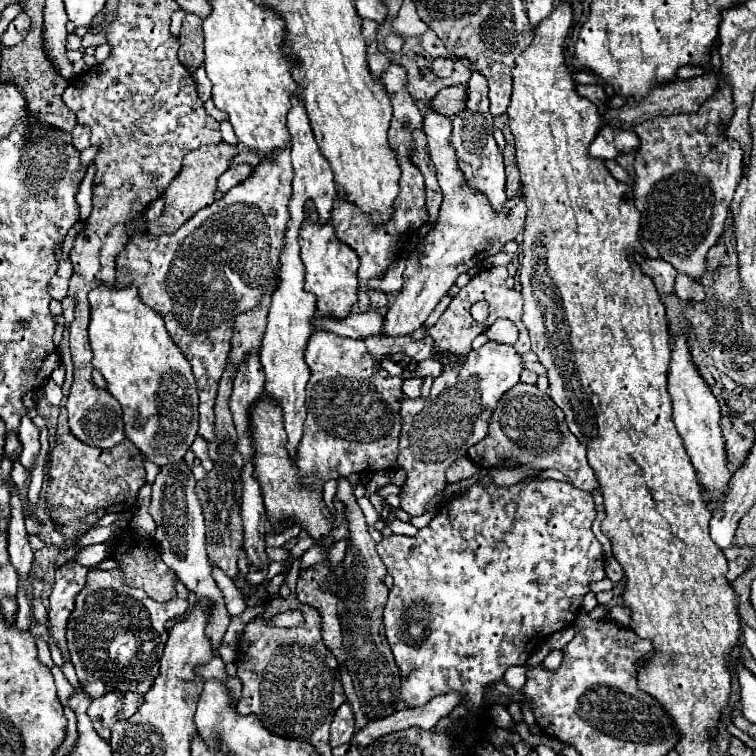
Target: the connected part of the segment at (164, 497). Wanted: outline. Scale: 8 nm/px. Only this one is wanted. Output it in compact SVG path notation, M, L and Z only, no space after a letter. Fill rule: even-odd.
M181 459L179 465L165 465L161 467L155 483L153 483L153 497L151 497L151 505L149 505L149 513L157 523L157 533L155 533L155 541L157 541L157 549L161 553L161 559L167 567L171 567L175 571L175 575L185 583L187 589L195 591L197 599L201 597L209 597L215 605L211 611L211 623L207 629L207 635L213 643L213 649L219 647L223 633L231 621L227 609L225 609L225 601L223 595L217 587L217 583L211 577L211 565L207 559L207 541L205 541L205 519L203 519L203 511L201 511L201 503L197 499L197 491L195 491L195 477L189 465L185 465L185 461Z

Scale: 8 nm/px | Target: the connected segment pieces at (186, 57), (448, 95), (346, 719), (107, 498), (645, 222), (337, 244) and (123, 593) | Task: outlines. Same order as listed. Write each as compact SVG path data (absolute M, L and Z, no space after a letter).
M185 13L181 37L179 37L179 61L193 73L199 65L203 65L203 31L201 31L201 17L193 13Z
M453 85L453 87L445 87L439 91L437 97L433 97L431 101L431 109L441 113L441 115L457 115L463 107L465 107L465 85Z
M343 703L343 705L337 709L335 717L333 717L329 745L331 745L331 747L337 747L337 745L347 743L347 741L353 737L353 731L355 731L353 707L351 707L349 703Z
M63 433L59 437L57 445L53 447L51 461L49 461L49 475L51 475L51 481L49 481L49 487L45 493L45 501L55 507L51 521L53 521L55 529L61 531L67 539L79 537L85 531L89 531L91 527L95 527L97 519L103 517L105 513L121 513L121 511L133 509L135 495L137 495L139 487L145 483L145 469L141 463L141 455L133 447L133 443L129 443L129 439L125 439L121 445L105 451L105 449L97 449L97 447L81 443L73 433Z
M721 79L719 81L719 89L715 91L715 95L705 101L695 113L681 113L681 115L671 115L671 117L657 117L657 119L649 119L649 121L643 121L639 125L633 127L633 131L637 133L639 137L639 149L635 151L635 205L641 213L641 225L643 225L643 237L653 243L657 249L659 249L659 257L665 259L667 263L671 263L677 271L683 271L687 273L691 279L699 279L703 269L705 269L705 255L709 251L709 247L713 247L723 231L723 225L725 225L725 217L729 213L729 205L733 201L733 195L735 195L735 189L737 189L737 183L741 181L741 159L743 159L743 151L737 143L733 143L731 139L725 139L719 131L721 131L721 123L725 123L729 117L733 115L733 103L731 103L731 91L729 87L725 87L725 81Z
M305 209L305 223L299 229L301 261L305 265L305 289L317 295L317 315L345 317L351 313L353 303L357 301L357 255L345 247L335 231L333 223L319 223L313 209Z
M91 569L87 577L87 585L75 599L75 611L71 613L71 619L67 625L67 647L71 653L71 661L89 697L91 699L101 697L107 691L147 693L147 689L153 685L159 673L159 659L163 655L163 647L167 641L165 625L169 619L181 617L187 607L189 607L189 601L179 597L171 599L169 603L153 601L149 595L145 595L145 591L125 585L119 569L113 569L113 571Z

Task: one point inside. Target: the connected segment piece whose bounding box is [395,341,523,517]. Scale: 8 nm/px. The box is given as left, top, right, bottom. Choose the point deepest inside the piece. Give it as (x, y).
(437, 430)

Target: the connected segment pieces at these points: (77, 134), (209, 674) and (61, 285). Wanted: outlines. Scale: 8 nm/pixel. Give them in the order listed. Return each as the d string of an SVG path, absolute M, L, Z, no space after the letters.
M77 123L71 133L73 133L73 143L75 143L75 147L77 147L79 151L91 147L91 127L89 127L89 125Z
M215 655L213 661L209 661L207 665L197 667L195 671L197 671L197 675L199 675L203 681L207 681L207 679L219 679L221 683L225 683L225 679L227 679L225 665L223 665L223 661L221 661L219 655Z
M53 275L51 277L51 281L49 281L49 295L53 297L53 299L63 299L65 295L67 295L67 281L63 281L59 275Z

